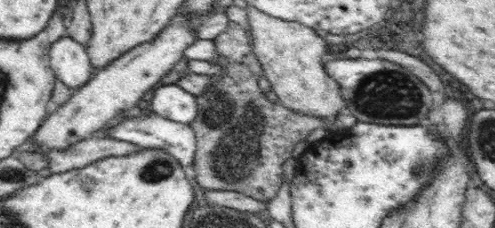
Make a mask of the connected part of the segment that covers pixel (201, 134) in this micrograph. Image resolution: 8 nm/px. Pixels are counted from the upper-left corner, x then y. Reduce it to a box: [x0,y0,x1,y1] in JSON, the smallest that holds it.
[189,22,323,201]

